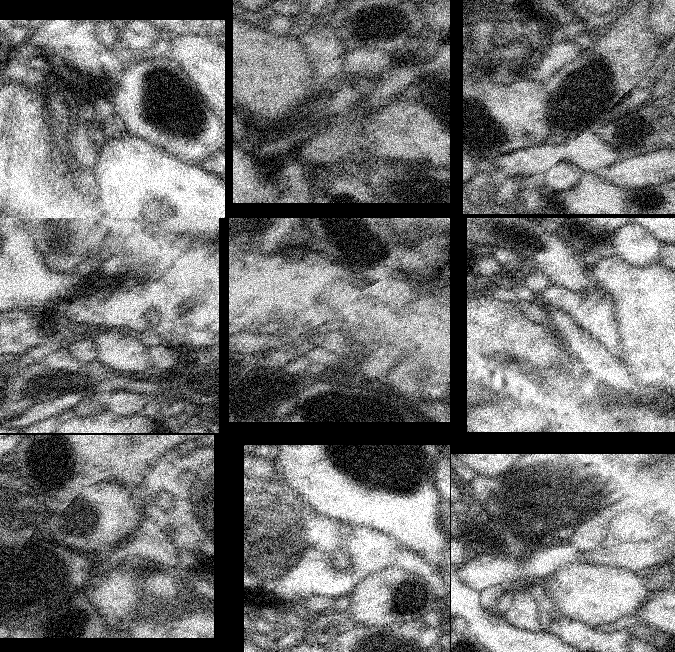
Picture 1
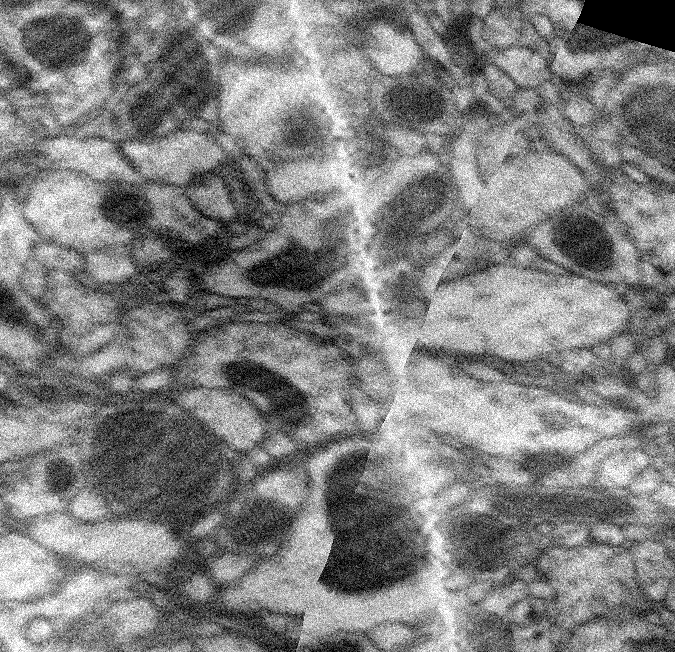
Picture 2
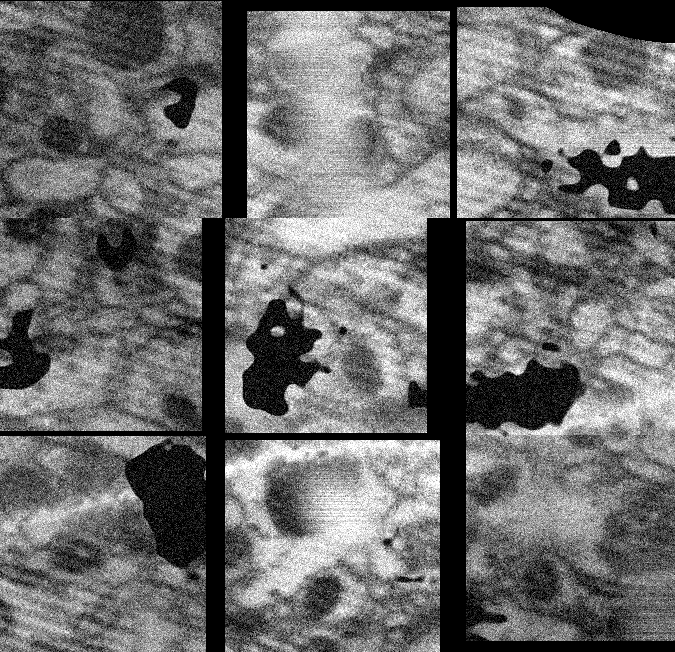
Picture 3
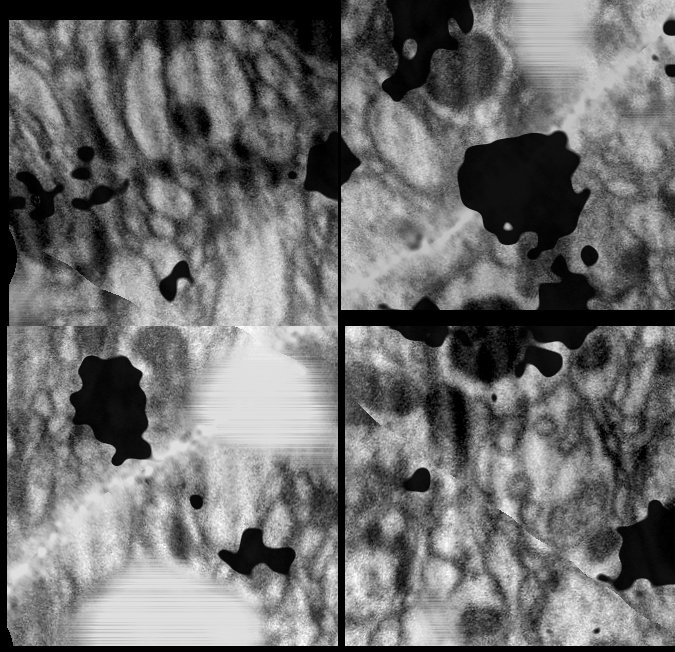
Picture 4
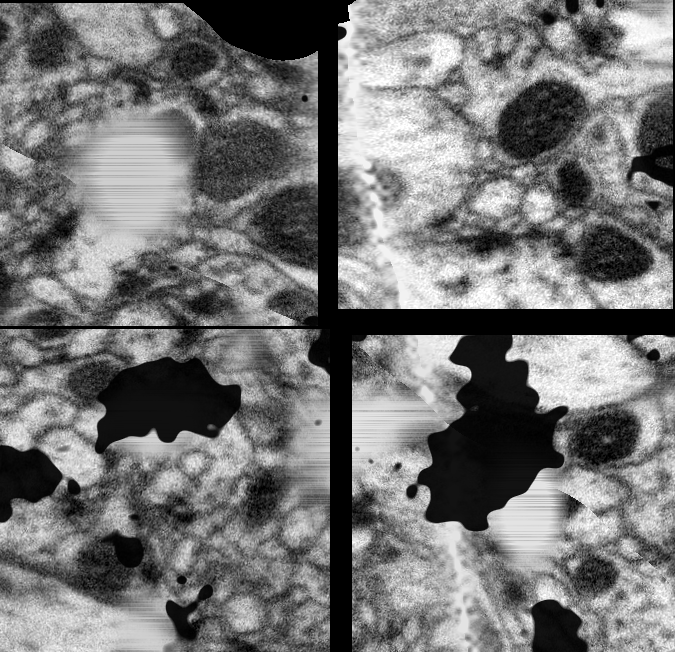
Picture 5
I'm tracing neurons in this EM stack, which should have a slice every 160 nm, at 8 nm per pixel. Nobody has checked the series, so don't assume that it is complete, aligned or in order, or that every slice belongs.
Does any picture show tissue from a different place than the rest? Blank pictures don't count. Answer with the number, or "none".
none

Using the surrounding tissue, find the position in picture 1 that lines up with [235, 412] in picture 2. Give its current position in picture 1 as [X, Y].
[517, 423]

